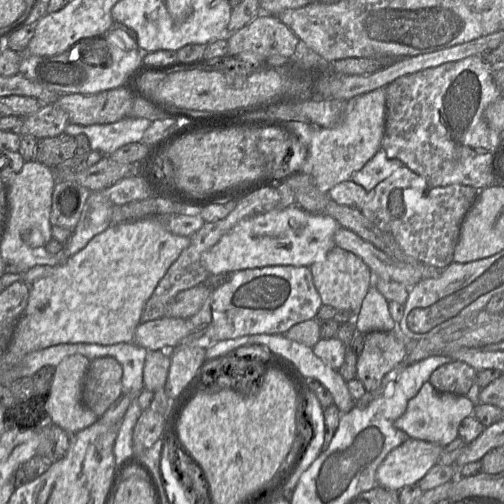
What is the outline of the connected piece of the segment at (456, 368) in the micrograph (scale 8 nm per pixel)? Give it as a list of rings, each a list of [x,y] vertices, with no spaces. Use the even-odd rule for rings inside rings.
[[[453,360],[438,367],[428,382],[439,392],[466,396],[474,386],[476,372],[471,366]]]

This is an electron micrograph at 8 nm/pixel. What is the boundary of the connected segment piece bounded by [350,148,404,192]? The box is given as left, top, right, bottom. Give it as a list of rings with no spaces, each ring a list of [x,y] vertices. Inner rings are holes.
[[[380,148],[350,180],[369,192],[403,166],[402,161],[389,158],[386,151]]]

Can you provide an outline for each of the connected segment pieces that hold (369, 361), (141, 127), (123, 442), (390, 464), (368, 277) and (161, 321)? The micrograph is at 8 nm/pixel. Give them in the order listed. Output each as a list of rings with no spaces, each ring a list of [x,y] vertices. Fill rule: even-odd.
[[[393,332],[367,333],[362,352],[357,356],[357,379],[366,392],[376,391],[384,378],[408,353],[405,344]]]
[[[125,117],[110,124],[78,125],[69,123],[64,133],[76,137],[85,135],[91,151],[110,155],[124,145],[141,142],[151,121],[146,118]]]
[[[137,398],[129,405],[120,425],[117,438],[114,443],[114,455],[119,472],[130,462],[134,461],[133,431],[142,411]]]
[[[408,438],[391,450],[376,471],[377,486],[399,491],[417,484],[435,466],[443,447]]]
[[[335,246],[323,259],[313,263],[309,268],[322,305],[349,310],[357,316],[370,286],[374,285],[374,275],[367,264],[354,253]]]
[[[161,317],[138,325],[133,343],[151,350],[171,350],[191,333],[189,319]]]

